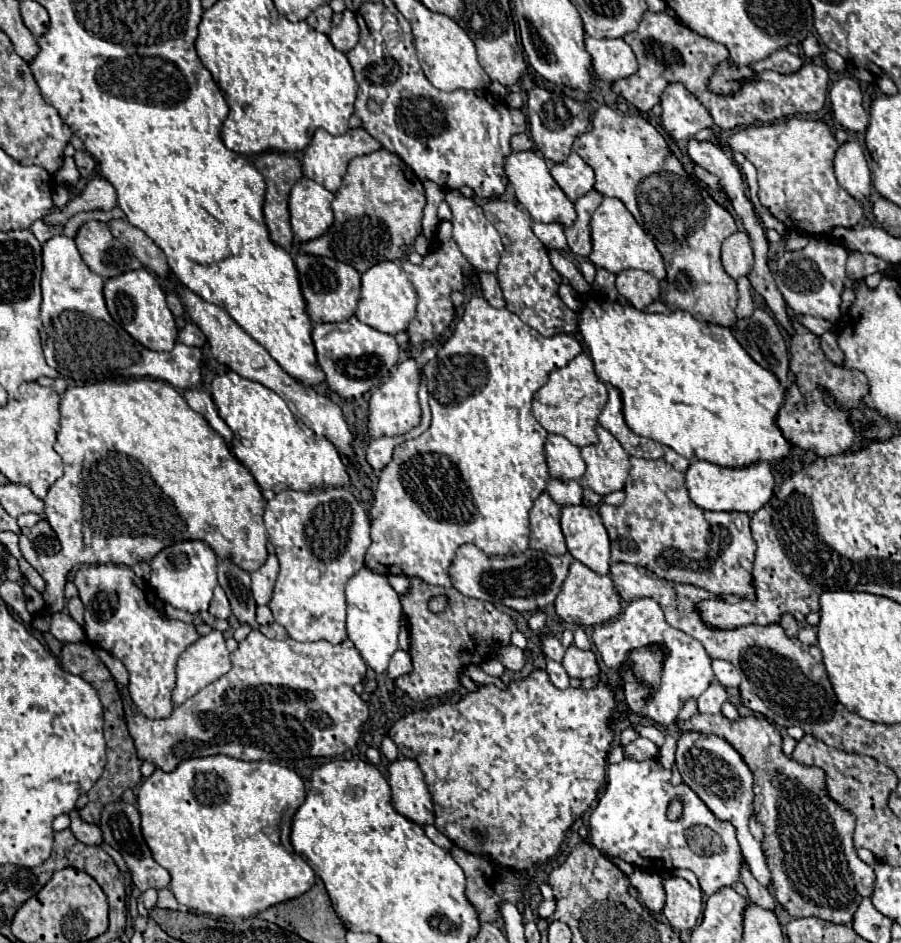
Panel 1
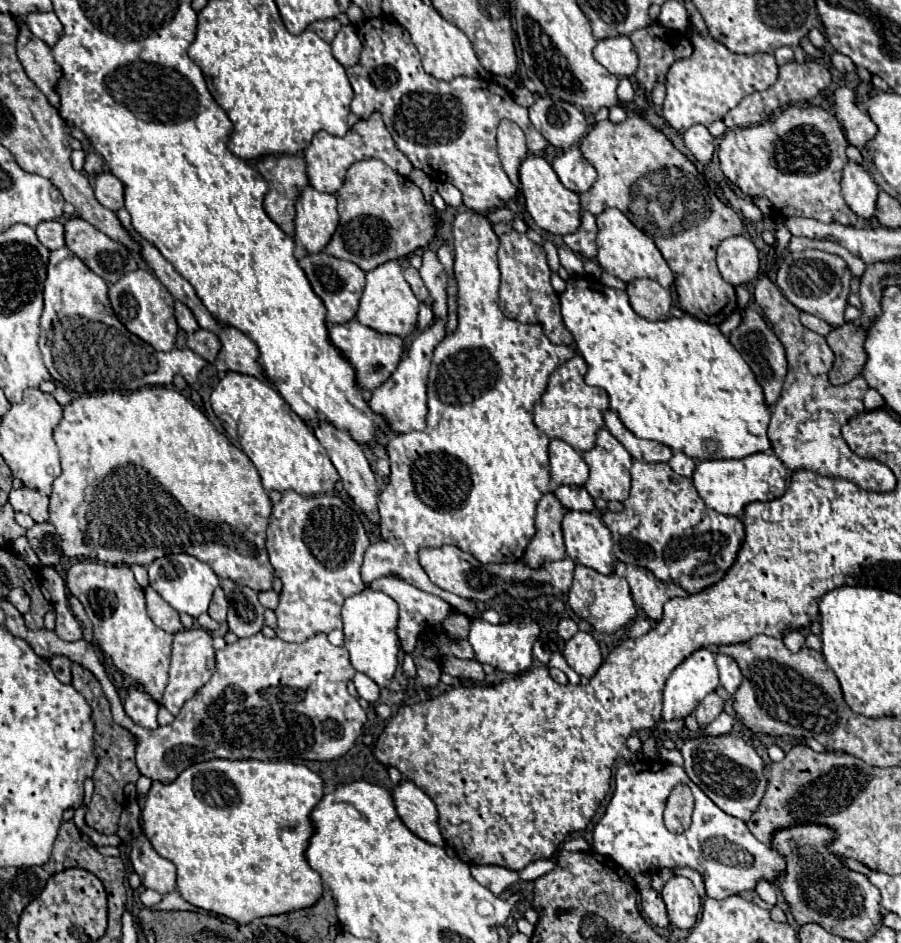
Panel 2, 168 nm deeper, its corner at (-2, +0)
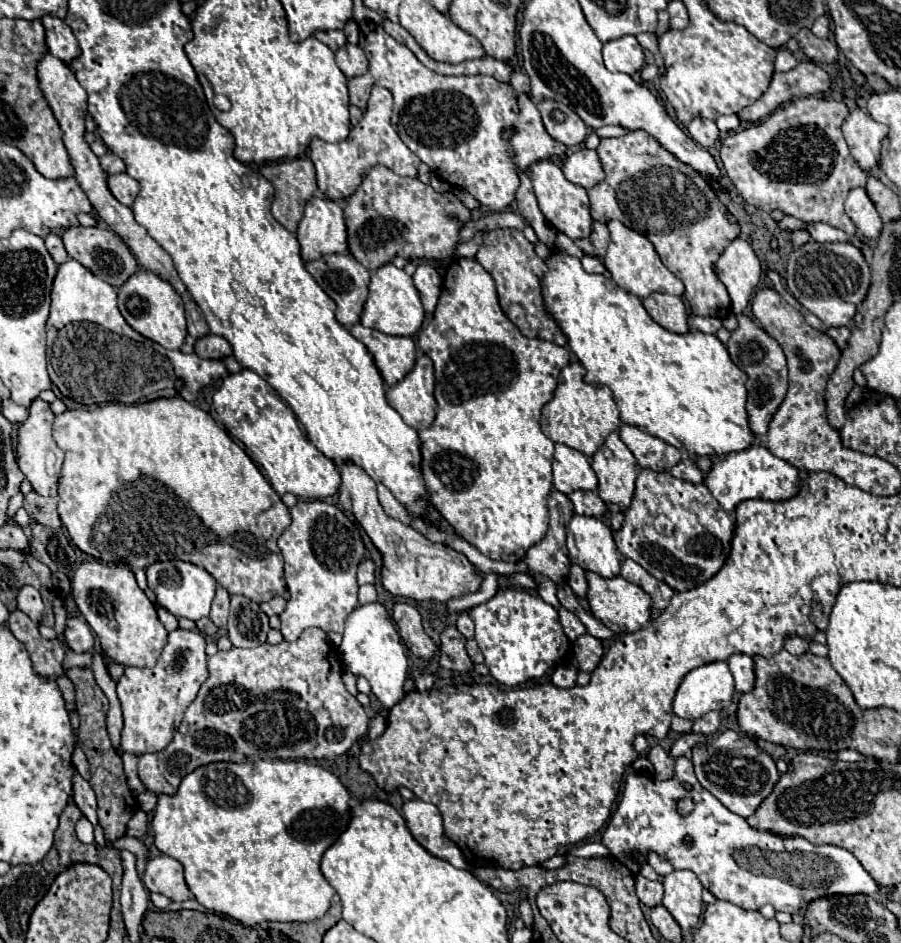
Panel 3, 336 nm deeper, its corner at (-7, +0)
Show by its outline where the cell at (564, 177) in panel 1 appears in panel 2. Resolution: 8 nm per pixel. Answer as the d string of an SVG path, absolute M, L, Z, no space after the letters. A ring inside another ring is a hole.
M572 146L562 156L558 156L554 160L552 168L558 174L560 182L568 190L572 190L576 194L586 192L596 182L596 178L598 178L596 168L582 156L582 152L580 152L578 146Z

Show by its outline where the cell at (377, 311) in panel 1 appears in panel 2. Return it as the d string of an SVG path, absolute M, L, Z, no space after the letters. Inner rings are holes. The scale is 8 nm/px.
M396 260L384 262L366 274L364 294L360 298L360 308L356 320L376 332L408 336L418 322L418 300L402 276L402 266Z

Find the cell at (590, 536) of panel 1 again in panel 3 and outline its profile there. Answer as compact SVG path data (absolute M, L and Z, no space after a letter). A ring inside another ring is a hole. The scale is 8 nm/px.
M575 514L567 526L567 550L569 550L569 560L581 566L583 570L591 570L603 578L613 578L619 574L621 554L617 552L611 528L605 526L599 518Z

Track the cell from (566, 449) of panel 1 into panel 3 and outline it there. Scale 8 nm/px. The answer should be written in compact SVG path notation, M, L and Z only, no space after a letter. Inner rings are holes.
M555 444L553 486L563 494L573 490L595 490L597 476L587 456L565 444Z

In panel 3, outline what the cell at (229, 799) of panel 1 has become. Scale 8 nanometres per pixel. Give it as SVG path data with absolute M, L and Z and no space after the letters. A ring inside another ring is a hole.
M257 760L257 762L243 762L243 764L233 764L233 762L215 762L215 764L207 764L207 766L199 766L195 768L191 774L187 774L181 780L179 790L169 796L169 794L161 794L159 802L153 810L153 818L151 818L151 828L155 832L155 846L179 860L185 868L185 882L191 890L191 894L195 896L195 900L205 906L207 910L213 910L217 914L225 914L231 916L235 920L239 920L245 926L257 926L263 920L279 920L279 922L309 922L309 920L317 920L321 918L331 904L331 896L333 896L333 888L329 886L329 882L325 880L325 876L319 870L319 860L323 856L323 852L339 838L339 834L347 828L349 824L349 792L347 788L339 782L337 776L333 776L331 772L327 772L321 766L309 764L305 760Z

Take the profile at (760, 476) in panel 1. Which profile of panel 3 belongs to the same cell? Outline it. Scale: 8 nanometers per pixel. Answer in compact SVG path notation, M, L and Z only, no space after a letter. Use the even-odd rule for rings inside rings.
M753 444L747 450L731 452L717 458L711 470L705 474L705 486L713 494L713 498L723 506L725 512L733 512L743 500L761 498L761 500L789 500L799 490L797 470L785 460L773 456L765 446Z

